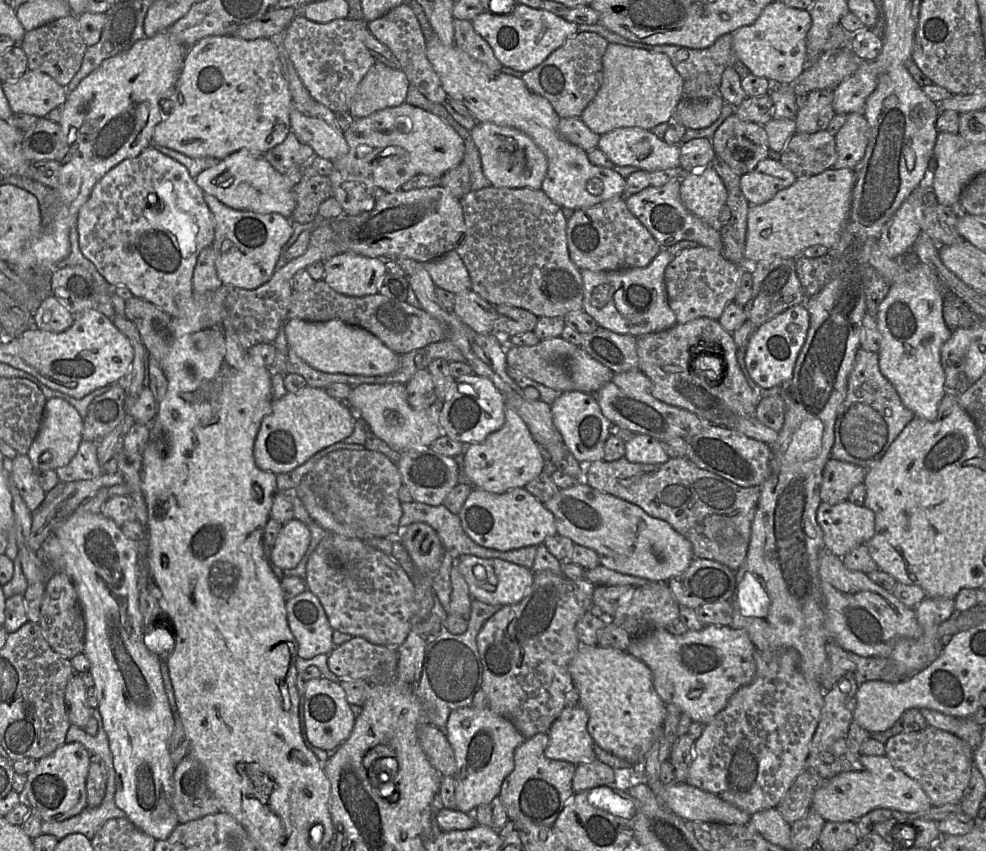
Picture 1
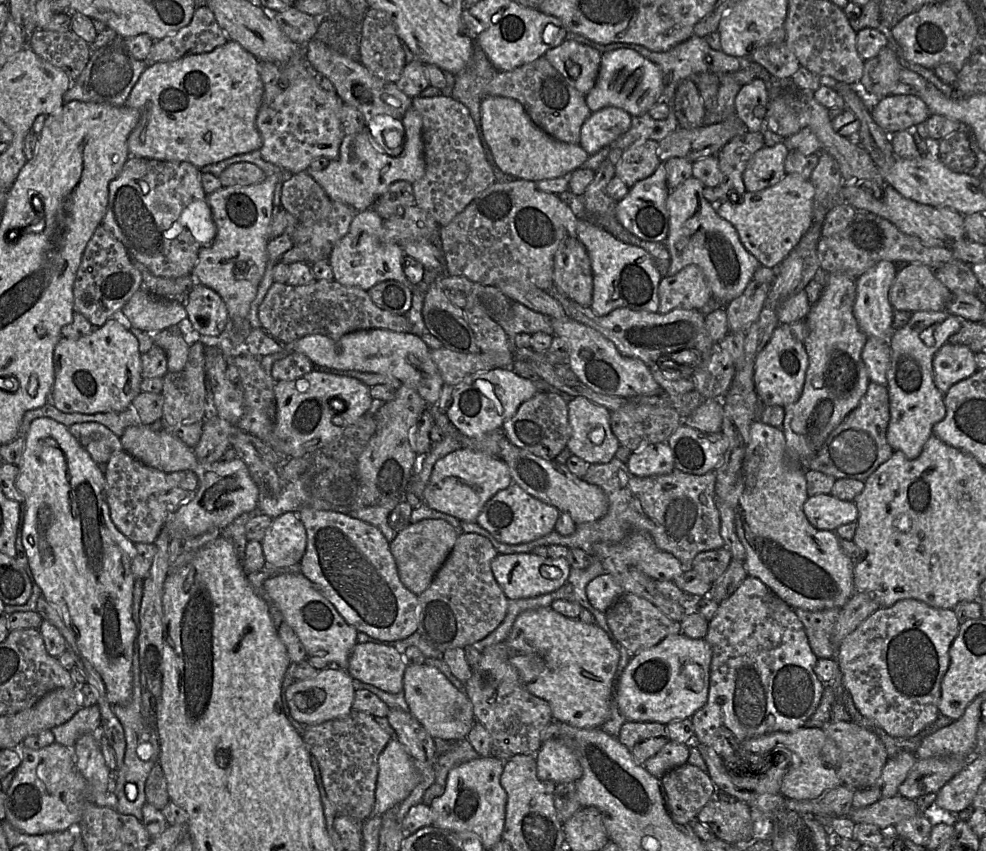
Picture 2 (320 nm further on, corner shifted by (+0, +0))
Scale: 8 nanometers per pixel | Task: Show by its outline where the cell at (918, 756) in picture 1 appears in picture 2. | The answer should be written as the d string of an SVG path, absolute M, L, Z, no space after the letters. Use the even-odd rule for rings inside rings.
M901 752L889 758L875 786L880 789L882 799L898 795L899 786L905 781L918 758L915 753Z

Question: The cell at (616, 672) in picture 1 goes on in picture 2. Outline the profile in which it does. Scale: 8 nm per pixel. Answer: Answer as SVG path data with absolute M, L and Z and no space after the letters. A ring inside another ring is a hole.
M541 607L536 609L526 610L520 613L514 621L511 631L506 638L506 644L508 648L508 658L510 663L518 671L521 681L524 687L533 695L545 700L551 710L553 720L568 724L572 727L580 729L600 728L607 718L609 717L609 711L613 702L614 690L613 690L613 678L617 671L618 663L620 660L620 653L612 640L606 634L606 632L600 628L599 625L587 624L582 622L579 618L568 618L552 609L552 607Z

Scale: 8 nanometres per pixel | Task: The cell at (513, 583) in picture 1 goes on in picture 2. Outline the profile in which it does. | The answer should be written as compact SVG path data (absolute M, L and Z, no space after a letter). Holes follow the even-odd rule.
M533 553L498 554L491 562L493 575L508 599L533 598L556 591L569 577L571 566L566 557L541 557Z

